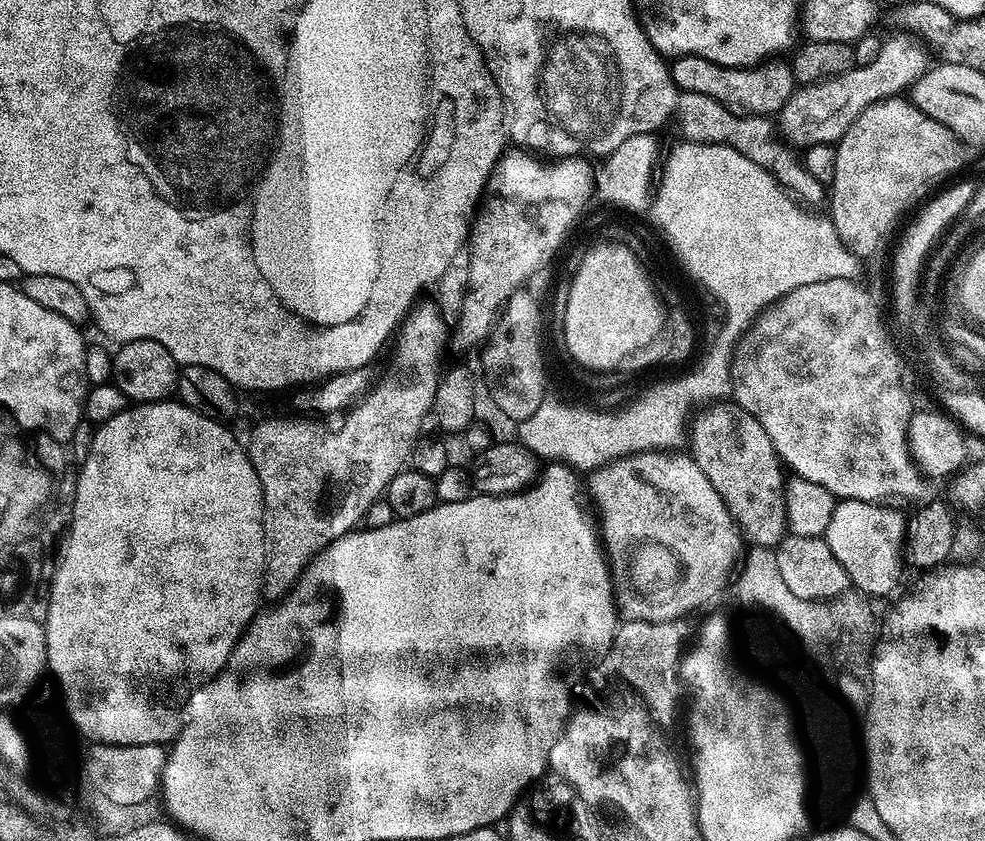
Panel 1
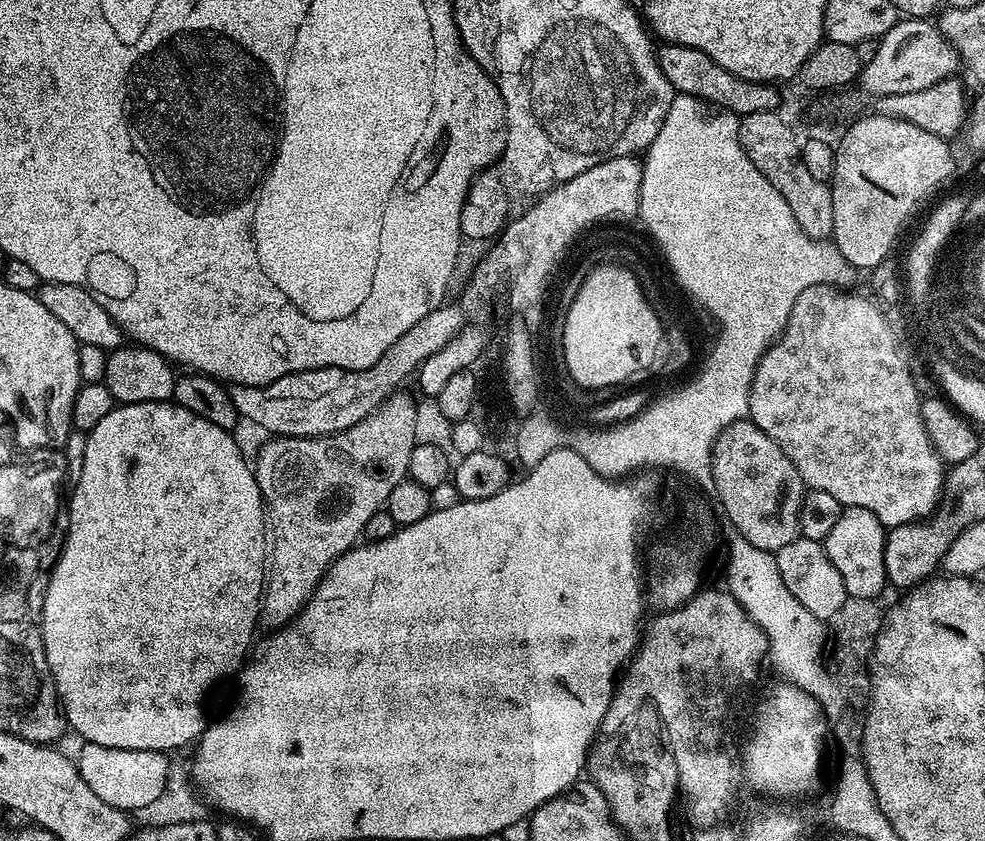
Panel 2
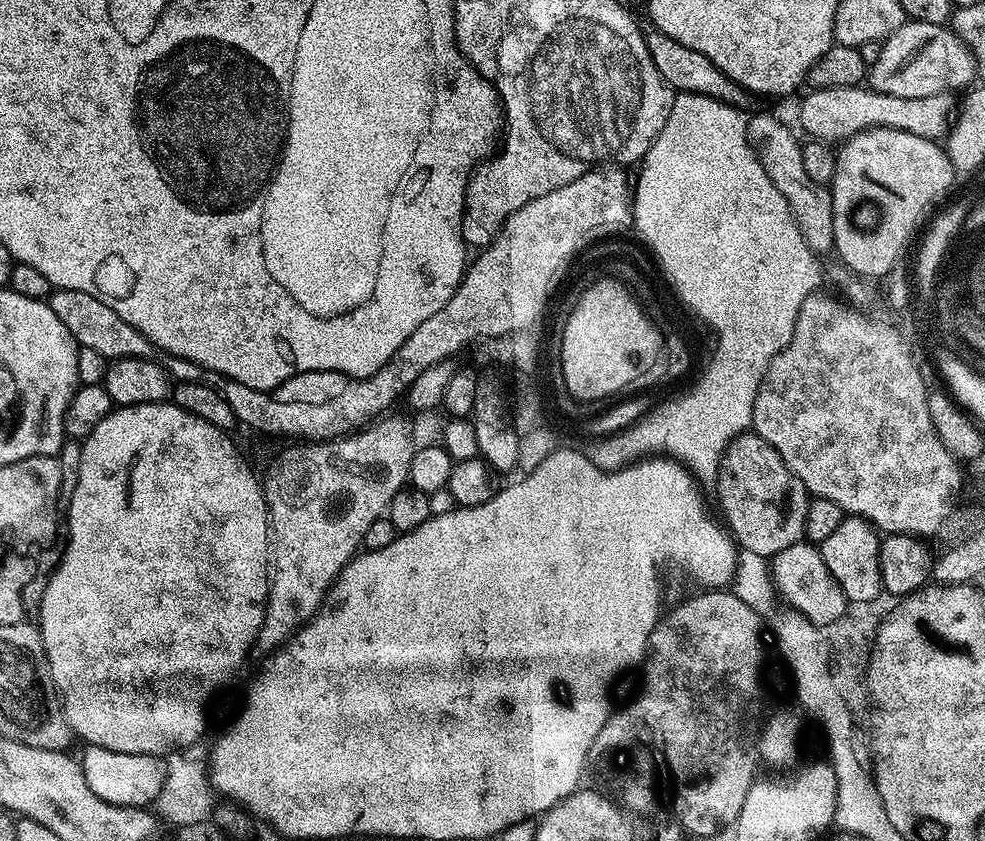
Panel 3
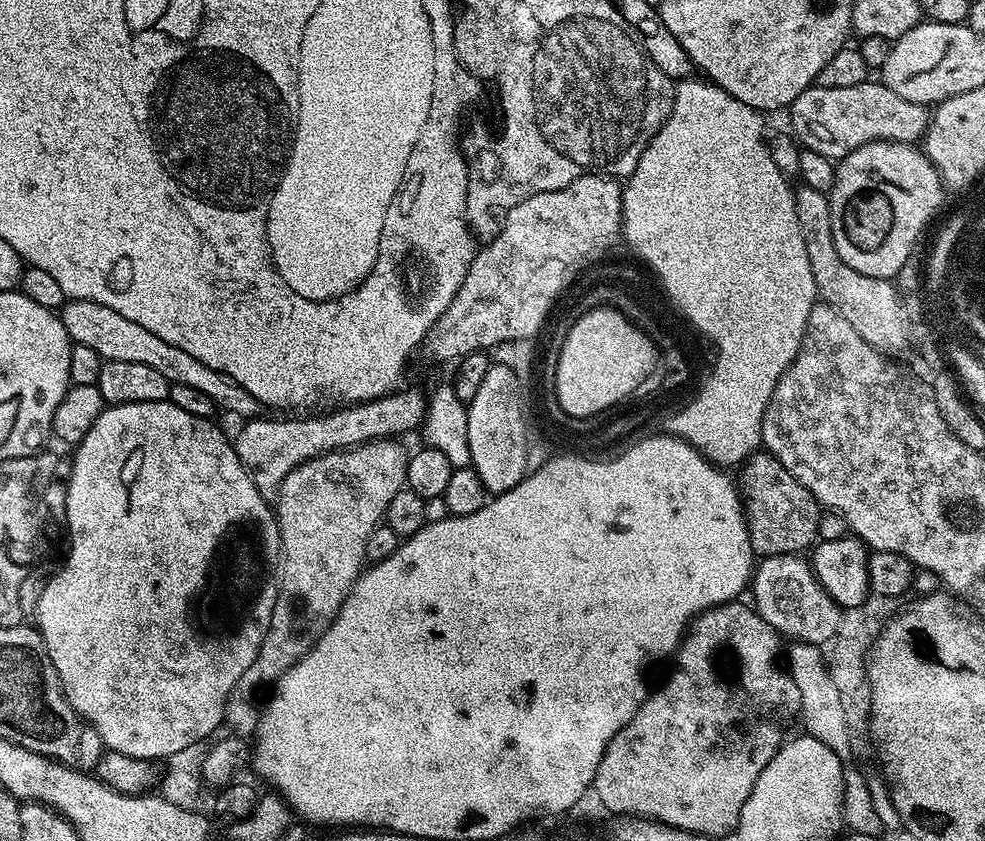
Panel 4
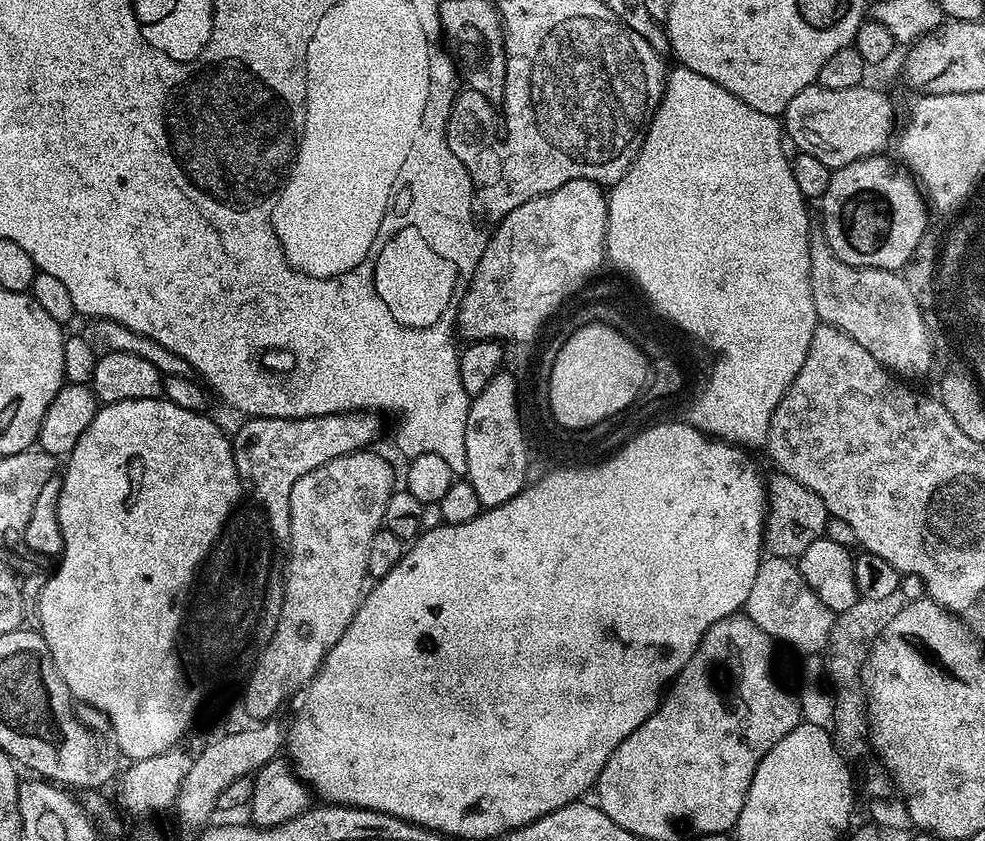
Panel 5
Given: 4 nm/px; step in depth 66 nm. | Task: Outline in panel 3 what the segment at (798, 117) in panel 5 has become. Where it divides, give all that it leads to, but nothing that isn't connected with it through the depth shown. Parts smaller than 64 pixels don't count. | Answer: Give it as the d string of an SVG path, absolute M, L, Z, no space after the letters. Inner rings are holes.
M861 86L859 88L818 88L807 93L809 96L800 104L800 124L804 127L805 137L822 140L825 144L833 146L839 145L841 142L849 140L854 134L864 132L868 128L893 128L894 130L906 130L910 134L918 134L918 138L926 138L927 140L939 141L946 132L946 120L944 124L944 96L931 96L930 98L894 98L894 94L882 94L876 92L870 86Z

